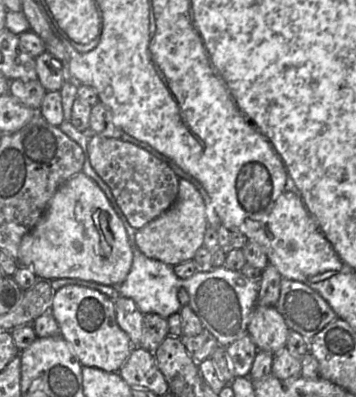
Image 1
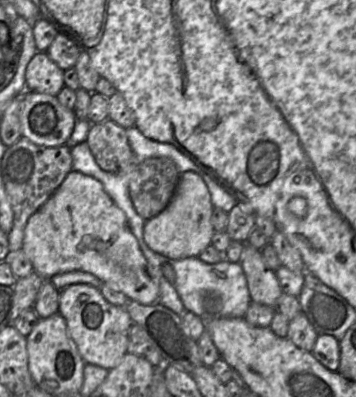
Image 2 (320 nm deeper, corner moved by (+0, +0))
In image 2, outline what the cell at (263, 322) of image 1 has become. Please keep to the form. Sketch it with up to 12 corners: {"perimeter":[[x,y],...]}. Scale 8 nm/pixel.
{"perimeter":[[244,243],[239,263],[251,301],[276,307],[283,291],[261,251]]}

